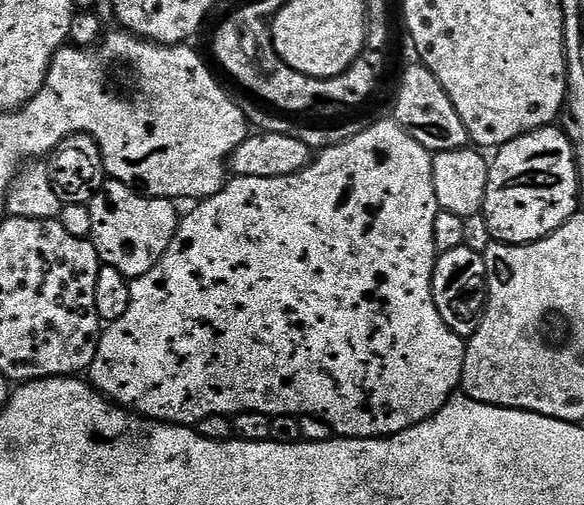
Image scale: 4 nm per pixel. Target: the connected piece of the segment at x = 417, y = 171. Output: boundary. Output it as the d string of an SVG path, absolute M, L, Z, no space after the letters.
M394 118L389 120L375 119L369 127L356 138L331 143L331 148L326 148L322 153L315 155L310 161L310 165L304 170L300 170L291 176L281 176L280 178L244 178L234 176L227 179L225 186L216 195L208 197L206 200L199 200L193 205L190 213L183 215L178 222L178 229L168 246L168 250L148 270L148 274L130 280L130 305L128 310L124 310L124 318L116 318L105 325L104 331L98 337L98 349L96 358L90 363L88 369L89 383L93 384L103 396L121 404L124 408L129 408L131 412L147 419L162 420L165 424L185 424L196 426L204 418L212 416L236 417L241 412L259 412L265 416L296 416L307 418L315 416L318 424L327 423L334 432L335 437L347 436L348 438L380 438L381 436L391 436L400 434L400 430L408 430L436 414L449 402L451 396L459 391L462 383L462 367L464 366L464 354L466 353L466 340L457 336L440 318L440 310L436 310L436 302L432 294L432 278L434 277L434 261L438 259L438 213L440 211L436 202L436 186L432 186L432 162L434 157L428 149L416 142L409 133L406 132L398 121Z

